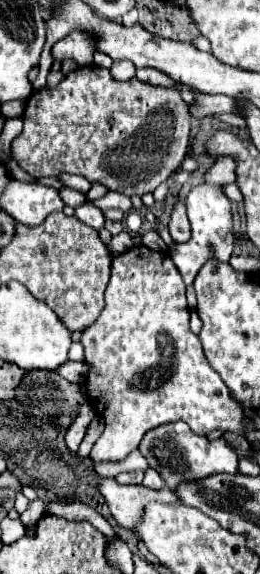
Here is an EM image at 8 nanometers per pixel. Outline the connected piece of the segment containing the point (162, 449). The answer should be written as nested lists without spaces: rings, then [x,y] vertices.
[[[168,423],[162,427],[156,427],[144,435],[140,441],[140,451],[148,459],[148,465],[158,471],[158,475],[164,479],[168,489],[176,491],[178,483],[184,481],[198,481],[216,473],[238,473],[238,461],[240,457],[230,447],[226,439],[210,441],[202,435],[194,435],[186,423]]]

